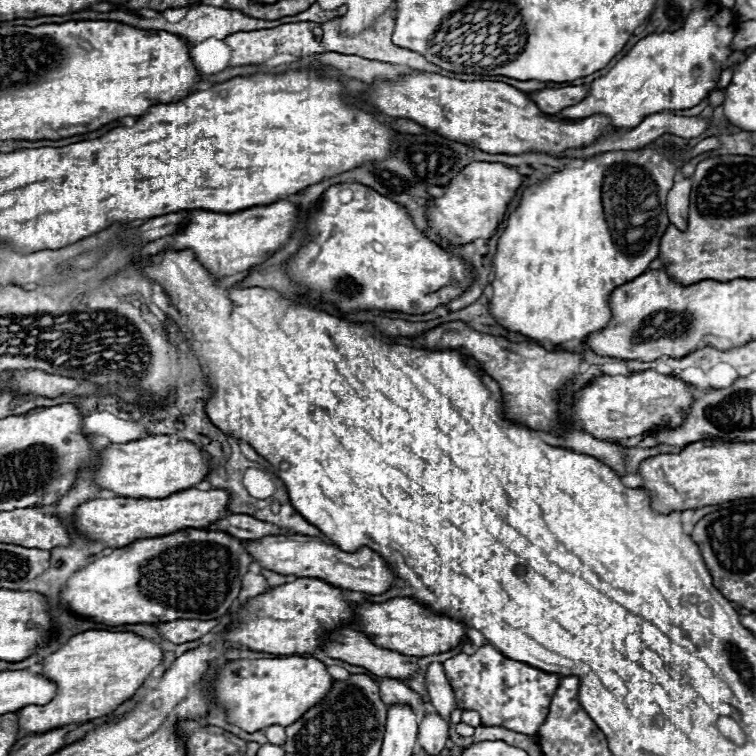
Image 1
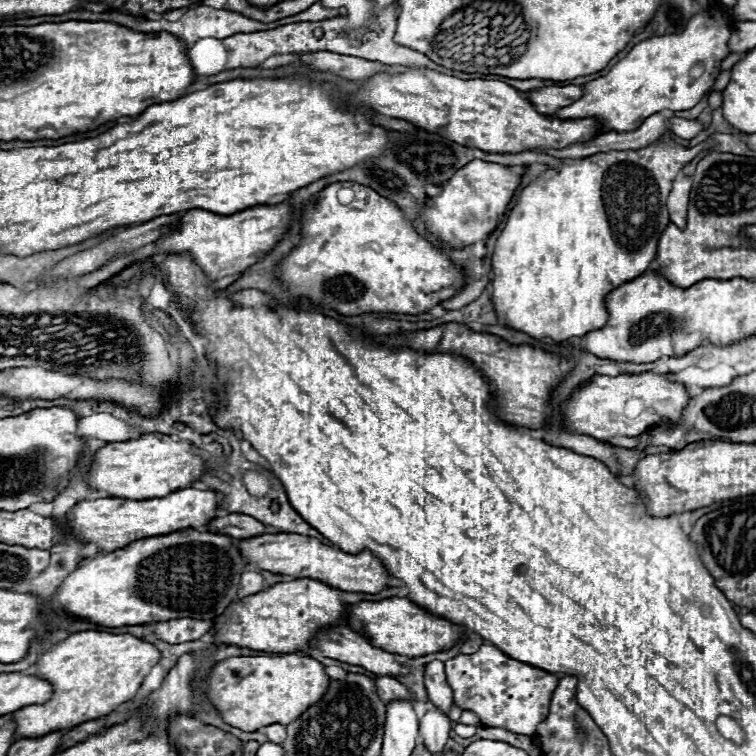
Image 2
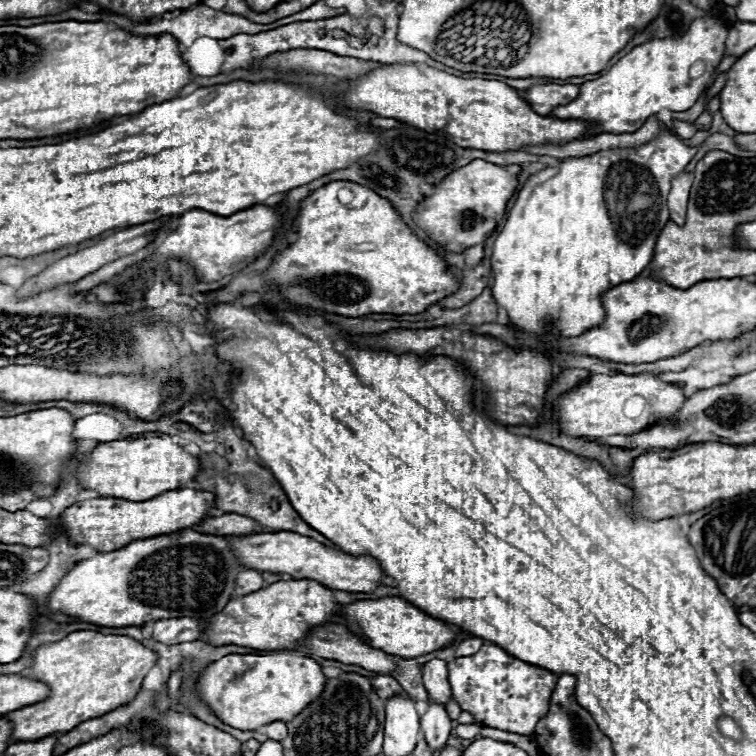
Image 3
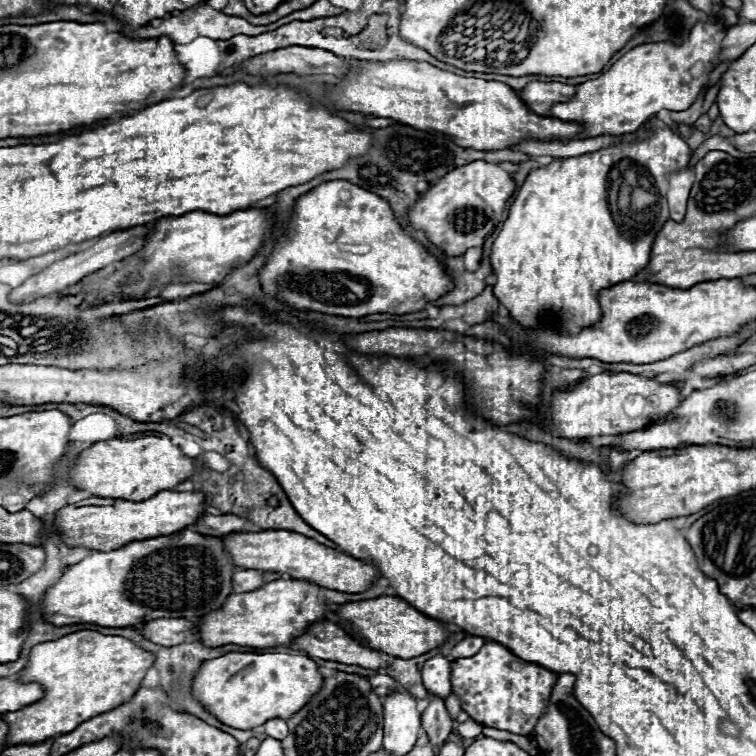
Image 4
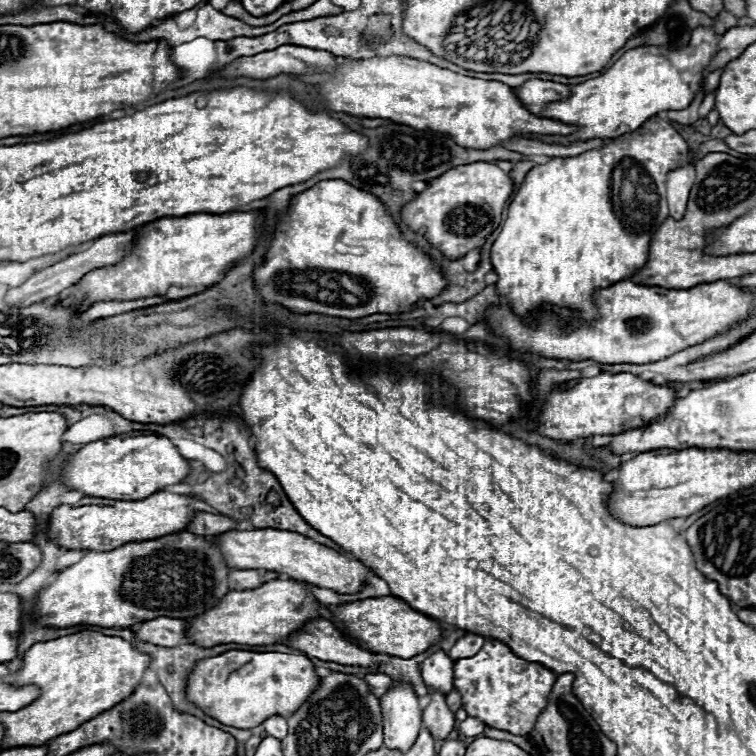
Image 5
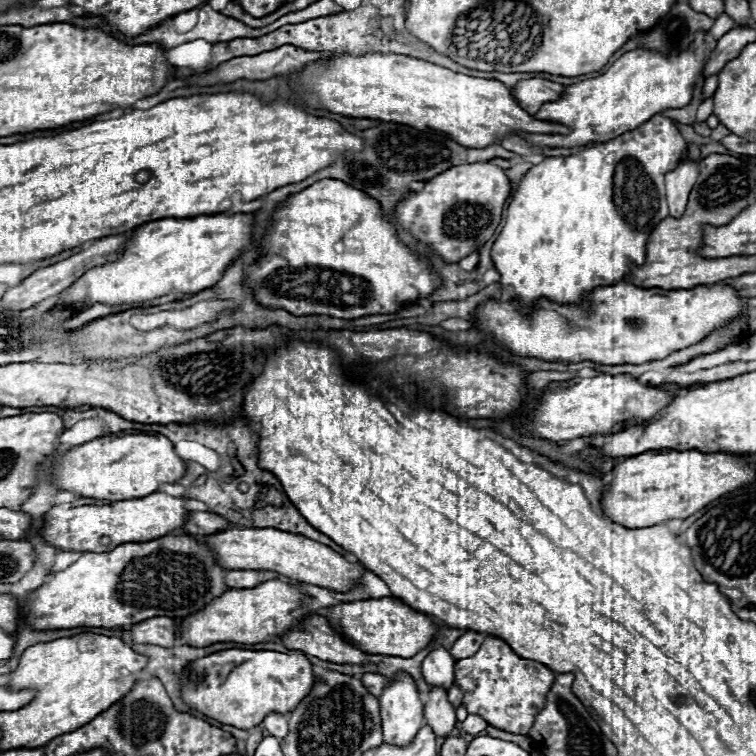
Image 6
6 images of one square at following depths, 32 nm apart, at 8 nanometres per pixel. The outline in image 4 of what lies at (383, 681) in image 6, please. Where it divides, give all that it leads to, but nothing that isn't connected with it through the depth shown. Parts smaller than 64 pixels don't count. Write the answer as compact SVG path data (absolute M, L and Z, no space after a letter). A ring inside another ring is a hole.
M376 674L376 676L370 676L368 680L370 680L370 686L372 686L372 690L374 690L376 696L384 696L384 694L388 694L388 692L392 692L392 690L396 690L400 686L388 674Z

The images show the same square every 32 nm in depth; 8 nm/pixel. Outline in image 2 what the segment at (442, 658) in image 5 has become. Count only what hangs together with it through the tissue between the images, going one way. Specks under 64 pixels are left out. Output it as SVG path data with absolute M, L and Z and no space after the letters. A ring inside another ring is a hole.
M432 660L432 662L426 664L424 684L426 684L426 690L428 690L430 702L434 706L438 706L442 712L448 712L450 704L452 704L452 688L448 686L448 680L446 680L444 662Z

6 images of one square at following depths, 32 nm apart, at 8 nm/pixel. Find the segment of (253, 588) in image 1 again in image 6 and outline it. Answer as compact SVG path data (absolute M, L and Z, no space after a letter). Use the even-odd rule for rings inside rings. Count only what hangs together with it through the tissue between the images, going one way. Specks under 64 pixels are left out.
M228 570L226 572L228 588L254 588L258 586L258 572L256 570Z

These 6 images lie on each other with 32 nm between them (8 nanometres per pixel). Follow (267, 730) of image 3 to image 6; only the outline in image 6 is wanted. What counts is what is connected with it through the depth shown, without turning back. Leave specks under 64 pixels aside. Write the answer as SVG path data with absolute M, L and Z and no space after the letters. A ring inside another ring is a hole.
M268 714L262 726L276 738L284 738L288 734L288 716L286 714Z

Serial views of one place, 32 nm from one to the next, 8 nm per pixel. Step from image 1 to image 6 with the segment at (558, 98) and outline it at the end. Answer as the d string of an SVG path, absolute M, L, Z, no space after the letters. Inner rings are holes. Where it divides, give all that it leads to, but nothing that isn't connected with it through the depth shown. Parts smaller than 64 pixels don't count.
M530 78L520 80L516 86L510 86L510 90L522 110L526 110L528 114L536 114L544 102L558 100L564 92L564 86L542 78Z

